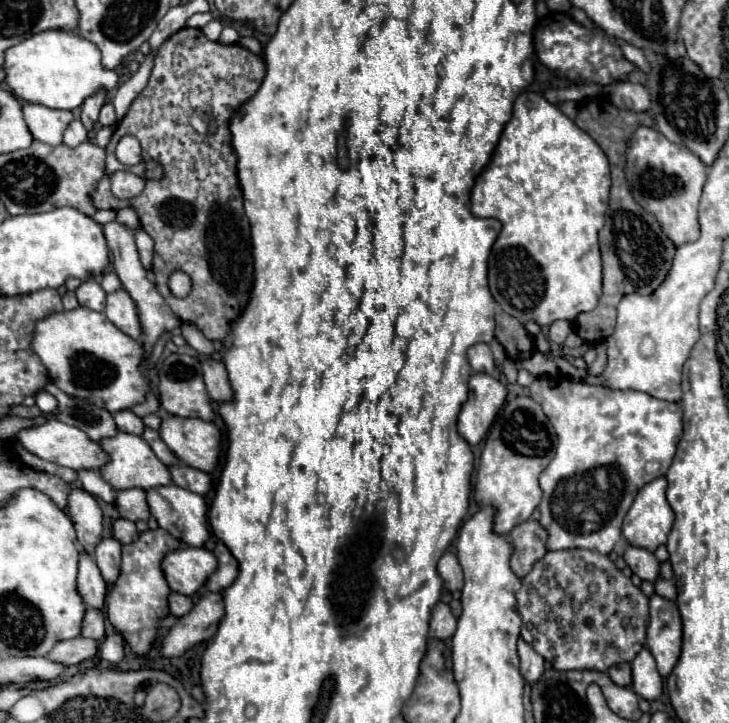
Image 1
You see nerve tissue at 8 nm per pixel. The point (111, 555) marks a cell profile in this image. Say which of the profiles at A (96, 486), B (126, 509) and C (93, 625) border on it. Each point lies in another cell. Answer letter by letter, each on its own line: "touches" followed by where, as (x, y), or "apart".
A: apart
B: apart
C: apart

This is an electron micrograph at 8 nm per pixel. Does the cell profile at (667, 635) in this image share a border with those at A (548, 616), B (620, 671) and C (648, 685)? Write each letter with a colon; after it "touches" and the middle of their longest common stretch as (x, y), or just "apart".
A: touches (648, 621)
B: apart
C: touches (655, 663)

